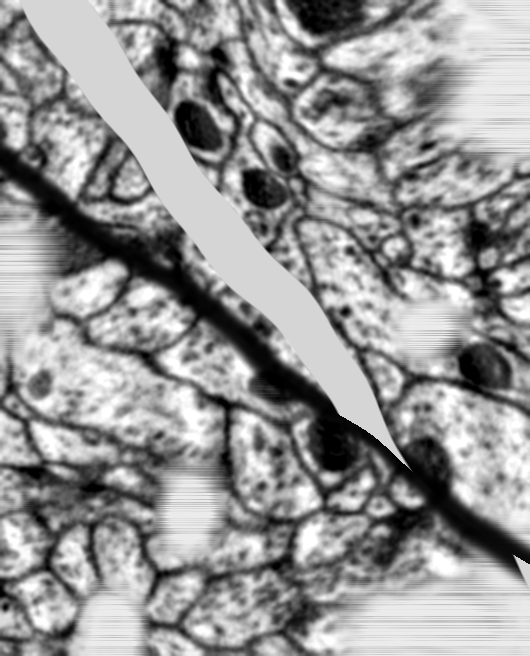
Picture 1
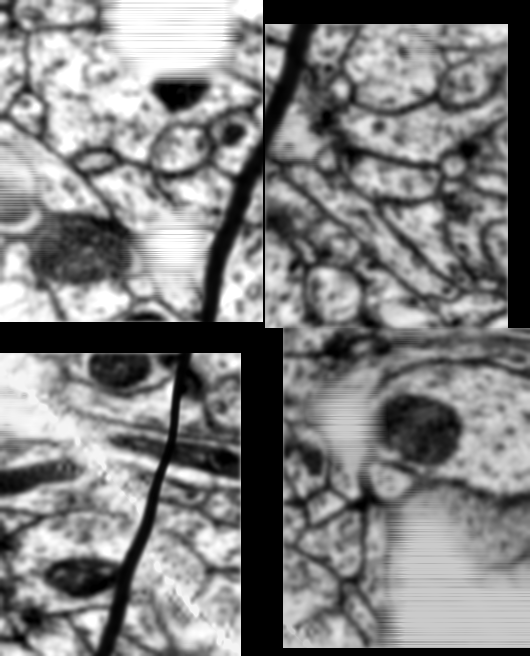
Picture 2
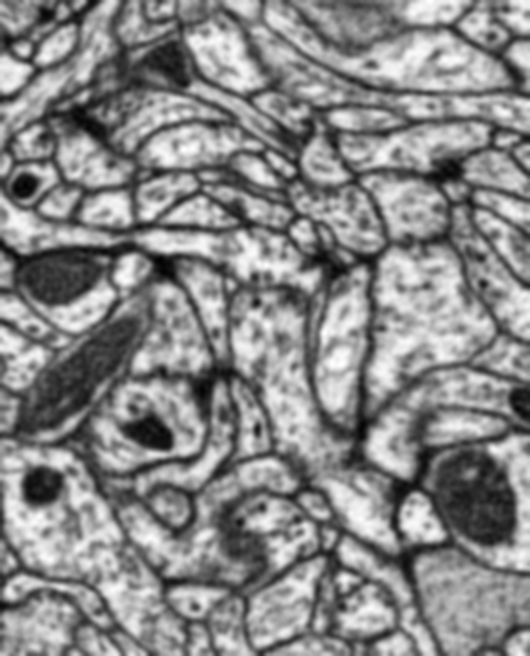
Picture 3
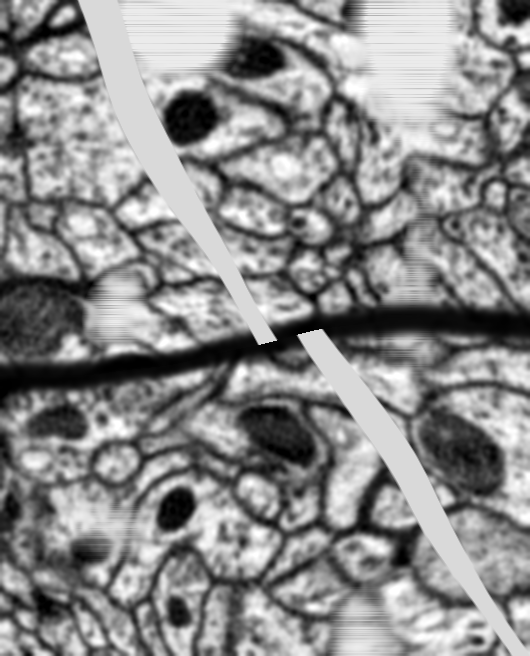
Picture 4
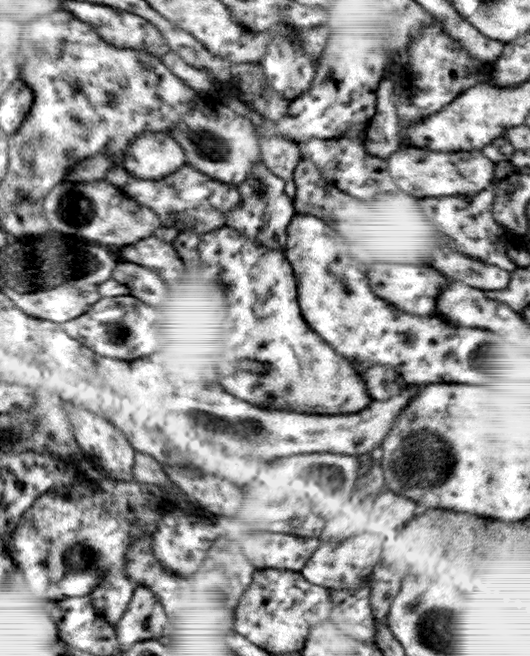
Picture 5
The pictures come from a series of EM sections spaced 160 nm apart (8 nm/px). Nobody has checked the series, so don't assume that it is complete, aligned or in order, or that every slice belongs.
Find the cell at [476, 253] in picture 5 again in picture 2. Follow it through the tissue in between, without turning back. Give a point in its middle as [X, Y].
[424, 229]

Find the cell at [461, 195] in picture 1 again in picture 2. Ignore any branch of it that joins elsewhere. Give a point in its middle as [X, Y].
[373, 178]

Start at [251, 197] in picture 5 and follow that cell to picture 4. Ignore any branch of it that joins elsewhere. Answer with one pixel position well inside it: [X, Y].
[307, 266]

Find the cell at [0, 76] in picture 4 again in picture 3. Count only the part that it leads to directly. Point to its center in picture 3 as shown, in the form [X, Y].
[53, 49]

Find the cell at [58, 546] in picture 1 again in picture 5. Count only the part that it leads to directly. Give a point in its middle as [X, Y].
[111, 595]

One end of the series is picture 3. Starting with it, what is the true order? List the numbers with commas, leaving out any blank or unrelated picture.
3, 4, 2, 5, 1

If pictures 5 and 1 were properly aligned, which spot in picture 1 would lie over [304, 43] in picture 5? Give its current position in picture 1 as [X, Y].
[292, 63]

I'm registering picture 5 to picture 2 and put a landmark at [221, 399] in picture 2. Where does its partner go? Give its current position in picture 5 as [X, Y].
[252, 394]

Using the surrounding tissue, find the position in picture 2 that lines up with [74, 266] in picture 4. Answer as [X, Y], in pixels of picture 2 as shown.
[117, 216]

